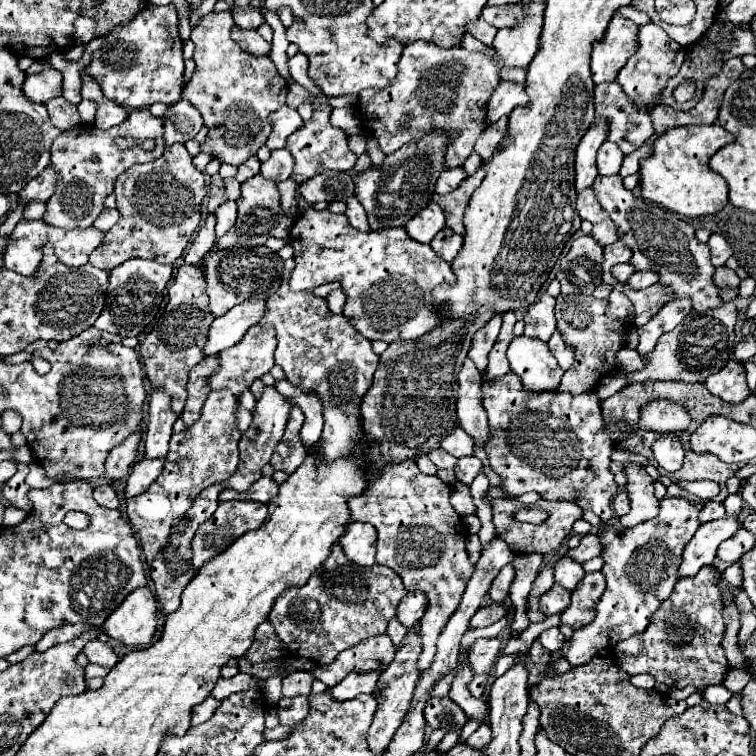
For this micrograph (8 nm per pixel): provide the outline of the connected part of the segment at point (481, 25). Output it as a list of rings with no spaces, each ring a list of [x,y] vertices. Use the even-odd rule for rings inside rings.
[[[478,19],[478,23],[472,23],[470,25],[470,31],[468,33],[472,33],[482,43],[492,43],[494,37],[496,37],[496,31],[498,29],[494,25],[488,25],[484,19]]]

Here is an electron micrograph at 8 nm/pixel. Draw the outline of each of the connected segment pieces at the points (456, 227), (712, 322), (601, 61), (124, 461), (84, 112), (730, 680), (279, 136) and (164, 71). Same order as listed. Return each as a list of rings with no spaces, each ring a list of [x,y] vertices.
[[[484,165],[470,177],[466,177],[458,189],[446,193],[446,195],[432,195],[432,201],[440,205],[440,209],[446,215],[446,227],[450,227],[456,233],[464,233],[464,225],[462,225],[462,215],[466,211],[466,205],[470,201],[470,195],[474,193],[474,189],[482,183],[484,179]]]
[[[722,303],[704,313],[688,313],[678,327],[670,333],[664,333],[654,351],[644,355],[644,367],[640,371],[628,373],[628,383],[646,383],[646,381],[682,381],[682,383],[704,383],[708,375],[720,371],[734,353],[736,347],[736,325],[738,309],[736,305]]]
[[[614,15],[602,43],[592,51],[592,79],[594,83],[614,81],[626,59],[638,51],[638,25],[622,15]]]
[[[142,429],[134,431],[128,439],[124,439],[118,447],[114,447],[106,459],[106,475],[112,479],[122,479],[124,475],[130,473],[136,455],[138,455],[138,445],[142,439]]]
[[[82,101],[82,103],[78,105],[78,113],[80,113],[82,123],[92,123],[92,121],[94,121],[94,115],[96,115],[96,107],[94,107],[94,103],[90,103],[90,101]]]
[[[730,669],[726,673],[726,689],[732,691],[732,693],[740,693],[744,689],[744,685],[746,685],[746,679],[748,679],[748,675],[742,675],[742,671]]]
[[[282,105],[278,111],[274,111],[274,115],[270,115],[270,125],[272,125],[272,133],[268,137],[268,147],[270,149],[282,149],[286,145],[286,139],[302,127],[302,117],[298,115],[296,109]]]
[[[148,5],[120,31],[110,31],[106,39],[108,43],[92,53],[92,63],[86,67],[86,75],[100,85],[104,97],[128,109],[150,107],[158,101],[166,105],[180,101],[184,91],[184,59],[174,5]]]

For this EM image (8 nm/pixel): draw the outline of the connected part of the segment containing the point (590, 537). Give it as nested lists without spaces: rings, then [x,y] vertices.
[[[588,533],[588,535],[584,535],[582,537],[582,541],[580,541],[580,545],[576,547],[576,549],[570,549],[566,555],[574,555],[574,559],[578,559],[580,563],[584,563],[584,561],[590,561],[590,559],[594,559],[594,557],[598,557],[602,551],[602,543],[598,541],[600,537],[598,535],[594,535],[594,533]]]

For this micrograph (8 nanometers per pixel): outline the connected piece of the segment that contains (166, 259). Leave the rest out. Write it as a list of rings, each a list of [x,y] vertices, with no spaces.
[[[174,143],[164,149],[164,155],[158,157],[152,163],[146,165],[134,165],[128,171],[124,171],[114,185],[114,195],[120,211],[120,221],[104,235],[102,243],[92,251],[90,263],[98,269],[112,271],[114,267],[122,265],[128,259],[142,257],[142,259],[154,259],[158,263],[176,263],[176,259],[182,257],[192,233],[196,231],[200,223],[200,209],[202,201],[206,197],[206,179],[204,175],[194,167],[192,155],[186,151],[182,143]]]

